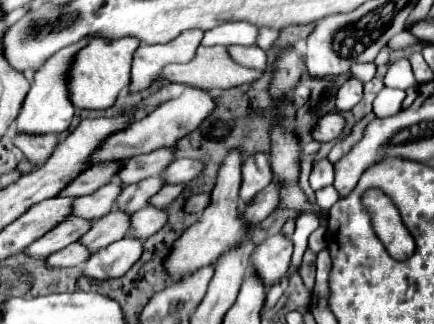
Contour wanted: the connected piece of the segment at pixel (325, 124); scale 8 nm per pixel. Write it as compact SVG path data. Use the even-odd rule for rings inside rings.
M337 113L323 115L323 117L319 117L319 121L315 123L315 127L311 129L311 139L319 141L319 143L337 139L337 137L341 135L343 125L345 125L345 121L343 121L341 115L337 115Z

